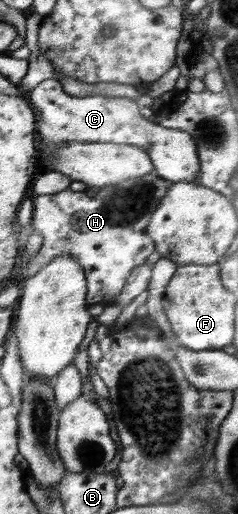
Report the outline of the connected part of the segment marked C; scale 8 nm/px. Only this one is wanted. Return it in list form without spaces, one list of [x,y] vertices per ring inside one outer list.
[[[47,79],[40,82],[25,95],[38,116],[41,140],[60,147],[68,141],[109,142],[121,145],[136,145],[150,155],[156,174],[160,178],[176,182],[195,182],[202,163],[199,161],[195,136],[182,130],[172,130],[146,122],[136,106],[136,100],[127,97],[108,97],[104,94],[88,94],[76,97],[64,90],[64,82]]]

